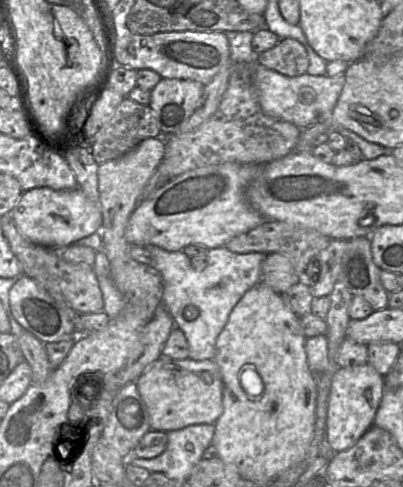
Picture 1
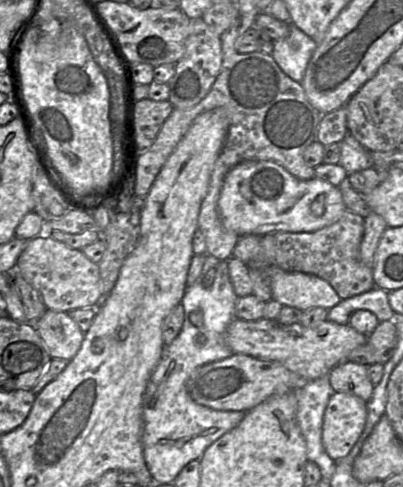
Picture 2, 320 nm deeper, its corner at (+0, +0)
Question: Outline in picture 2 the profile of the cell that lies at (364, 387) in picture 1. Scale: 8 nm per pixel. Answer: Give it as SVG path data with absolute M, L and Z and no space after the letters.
M334 391L324 412L322 444L331 459L345 457L360 437L367 418L367 402L360 397Z

